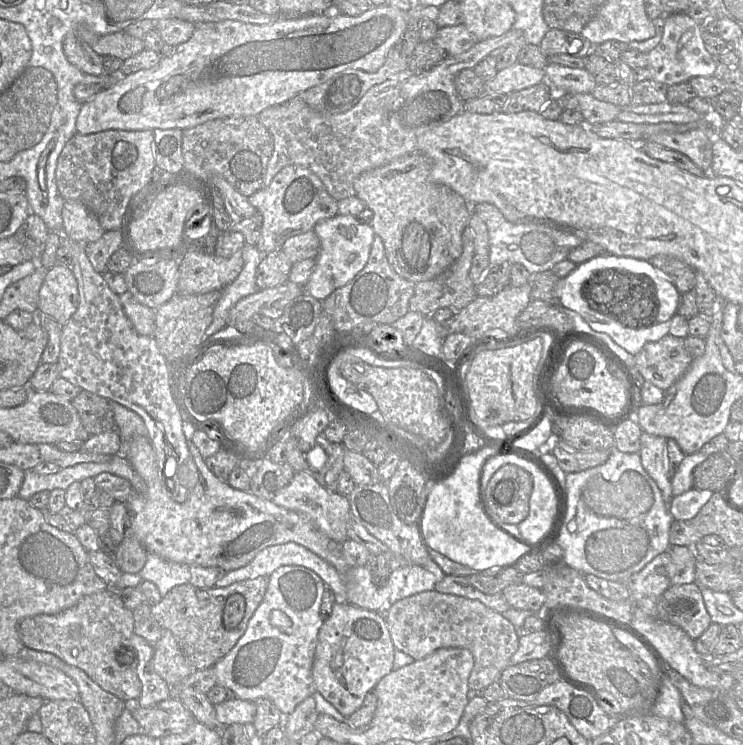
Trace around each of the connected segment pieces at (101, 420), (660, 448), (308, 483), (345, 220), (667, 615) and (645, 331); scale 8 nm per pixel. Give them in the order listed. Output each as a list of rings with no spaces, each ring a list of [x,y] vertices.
[[[82,390],[71,403],[90,436],[115,428],[114,413],[108,399]]]
[[[642,432],[639,455],[644,469],[661,490],[670,512],[670,503],[674,496],[671,478],[668,476],[667,440]]]
[[[295,472],[292,481],[280,489],[272,501],[278,506],[304,513],[336,543],[343,543],[348,539],[348,522],[352,518],[348,497],[321,486],[310,474]]]
[[[338,214],[318,222],[313,230],[320,239],[320,251],[312,274],[304,286],[304,293],[323,301],[349,283],[365,267],[375,233],[369,224],[359,223],[355,216]]]
[[[697,583],[671,585],[657,601],[657,617],[680,627],[693,640],[699,638],[712,624],[704,604],[701,588]]]
[[[613,255],[596,257],[579,264],[569,275],[560,279],[556,304],[577,312],[592,330],[609,335],[616,344],[635,356],[645,344],[658,341],[669,334],[671,319],[678,313],[680,296],[675,285],[649,259]]]

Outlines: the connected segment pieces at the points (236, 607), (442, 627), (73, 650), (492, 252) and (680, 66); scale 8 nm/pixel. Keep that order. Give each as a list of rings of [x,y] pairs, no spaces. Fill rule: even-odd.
[[[260,576],[225,587],[202,589],[190,583],[175,586],[151,606],[151,613],[163,629],[172,632],[194,671],[213,667],[245,633],[250,618],[264,598],[268,578]]]
[[[436,590],[425,591],[395,602],[388,611],[381,613],[389,630],[394,647],[415,661],[422,660],[440,648],[465,648],[474,657],[474,667],[468,679],[471,690],[483,691],[498,681],[504,669],[510,666],[510,659],[518,649],[519,636],[515,626],[503,614],[496,612],[478,600],[444,594]]]
[[[115,589],[103,591],[85,596],[77,604],[62,611],[59,614],[39,614],[22,619],[18,624],[18,633],[22,643],[32,650],[47,652],[55,655],[65,663],[83,670],[102,689],[127,703],[135,703],[142,691],[142,684],[137,675],[137,660],[135,652],[125,646],[125,640],[134,633],[133,611],[127,609]],[[123,651],[124,665],[117,660],[117,654]]]
[[[480,203],[472,205],[471,211],[476,213],[487,225],[489,233],[489,263],[490,266],[497,266],[503,262],[523,265],[530,274],[543,271],[550,271],[559,262],[568,258],[572,249],[581,245],[584,240],[569,232],[556,228],[556,225],[549,225],[551,221],[545,221],[541,217],[524,217],[518,222],[509,222],[501,211],[491,203]]]
[[[685,12],[665,16],[662,39],[647,57],[652,80],[667,86],[689,82],[693,77],[711,77],[720,70],[717,57],[710,55],[704,47],[701,26]]]

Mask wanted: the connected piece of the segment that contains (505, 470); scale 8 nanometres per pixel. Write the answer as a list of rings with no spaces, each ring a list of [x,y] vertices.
[[[505,464],[490,478],[485,489],[485,500],[498,522],[519,524],[529,514],[533,479],[527,471],[514,464]]]

